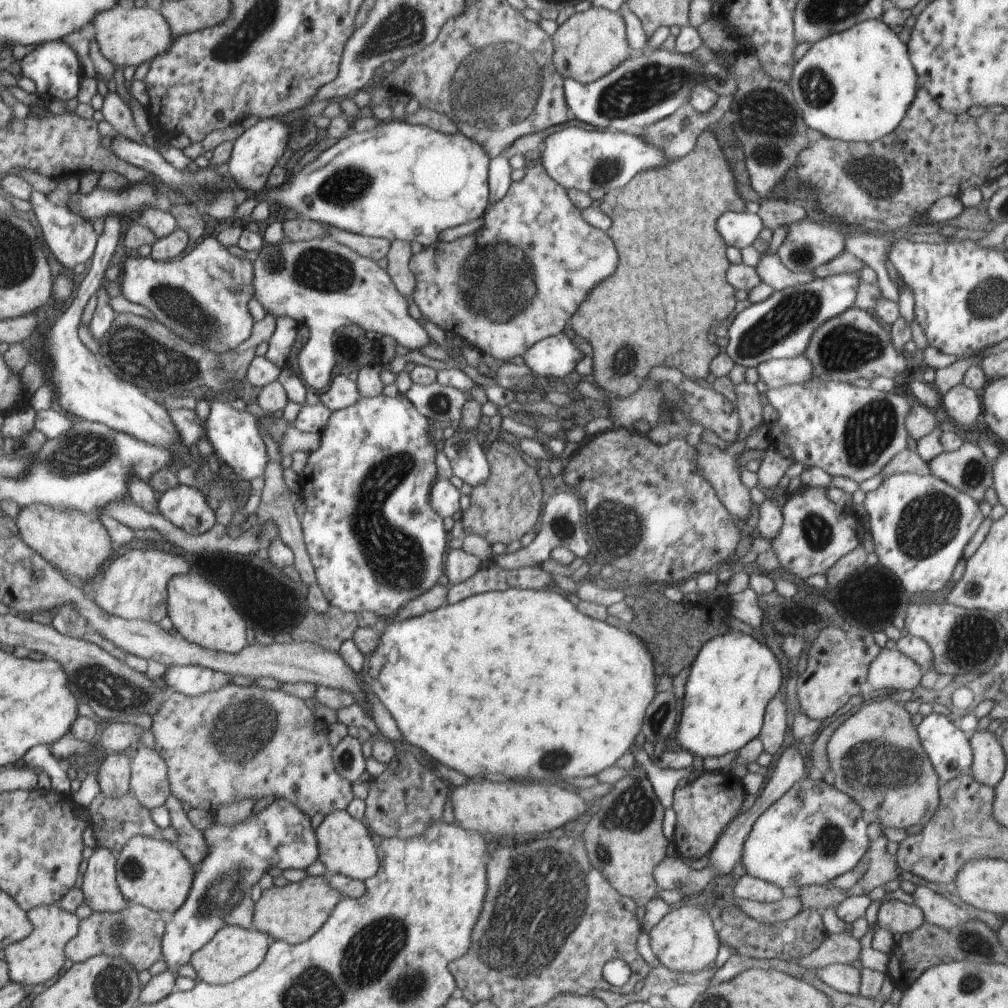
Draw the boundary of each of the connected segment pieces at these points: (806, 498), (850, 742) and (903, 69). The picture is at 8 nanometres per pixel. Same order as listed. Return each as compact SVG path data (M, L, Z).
M802 488L789 495L784 504L782 528L771 547L785 571L801 579L815 574L827 576L828 570L860 545L855 524L826 495L828 488Z
M877 698L842 722L828 742L828 761L830 770L836 775L834 788L858 800L867 822L879 820L884 827L908 829L927 824L939 809L941 784L937 773L922 749L917 728L911 724L911 715L896 699Z
M871 19L860 22L850 29L838 32L837 34L832 34L831 36L822 38L815 44L812 44L812 46L810 46L810 50L808 50L808 52L798 60L796 66L794 66L794 70L792 70L792 78L790 78L790 82L788 82L788 84L792 90L794 100L797 101L799 108L803 111L802 119L804 120L806 127L811 128L812 130L817 130L828 139L843 141L846 143L874 143L875 140L882 139L884 136L892 133L904 119L908 108L912 105L915 96L919 92L917 87L918 76L916 76L916 70L910 61L907 45L903 44L897 34L892 31L892 28L880 19Z

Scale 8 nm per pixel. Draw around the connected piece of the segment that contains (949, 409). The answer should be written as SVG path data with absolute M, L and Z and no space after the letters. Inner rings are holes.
M963 383L955 385L940 400L946 412L958 424L969 426L982 413L980 392L967 388Z

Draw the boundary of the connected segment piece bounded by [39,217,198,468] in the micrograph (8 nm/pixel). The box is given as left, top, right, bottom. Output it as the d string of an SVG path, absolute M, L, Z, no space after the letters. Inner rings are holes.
M108 217L104 225L105 230L99 236L94 255L91 257L90 272L79 282L72 296L72 305L39 338L39 346L44 357L41 362L47 367L46 384L52 385L62 411L65 410L86 421L107 425L110 429L122 431L147 444L168 448L177 457L178 467L194 468L194 454L198 458L196 450L190 450L183 444L182 433L174 424L170 412L154 400L150 400L142 390L130 384L130 381L115 376L82 344L78 336L84 308L104 284L105 271L125 230L125 223L121 217Z

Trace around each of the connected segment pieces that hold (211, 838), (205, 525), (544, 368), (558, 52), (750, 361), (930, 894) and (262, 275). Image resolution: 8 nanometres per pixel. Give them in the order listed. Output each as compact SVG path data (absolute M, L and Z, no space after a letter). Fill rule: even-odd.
M275 799L270 806L266 806L264 810L256 814L251 813L240 824L224 826L224 824L213 823L201 834L208 848L205 860L197 865L199 872L186 903L179 911L169 916L170 921L164 936L164 959L171 973L176 973L179 966L190 962L195 953L226 926L225 922L230 912L238 907L249 893L257 890L257 883L271 868L279 868L282 871L286 869L306 870L319 858L319 845L316 832L312 828L311 818L285 799Z
M179 485L159 494L157 499L159 514L189 534L203 534L216 524L214 510L202 490L195 487Z
M569 331L541 339L523 355L525 366L535 377L568 376L584 356L573 341Z
M594 7L586 12L575 13L557 27L552 36L553 62L563 79L572 78L580 84L599 80L615 70L629 58L626 22L619 12L608 8Z
M860 272L843 273L842 275L830 276L824 279L817 278L804 285L775 291L766 301L752 304L750 308L746 308L746 310L740 312L732 320L730 328L724 330L723 337L728 344L726 346L727 356L734 362L734 365L742 365L746 369L758 367L760 364L769 362L770 360L801 357L808 349L810 340L816 329L828 320L854 307L859 281L862 281Z
M918 886L912 894L913 905L920 908L925 922L946 929L955 928L969 921L968 914L952 904L948 898L936 894L926 886Z
M332 238L313 239L308 241L291 242L284 240L277 245L264 244L259 257L254 260L253 285L255 298L267 313L274 317L288 316L298 324L306 325L310 329L312 341L298 356L301 378L306 387L314 390L324 390L329 385L331 373L335 366L335 355L332 350L332 332L338 328L357 325L367 332L376 332L382 337L390 336L398 345L408 351L420 351L431 343L430 336L414 320L408 312L408 299L402 297L394 287L390 276L380 268L376 261L357 254L354 250L336 242Z

